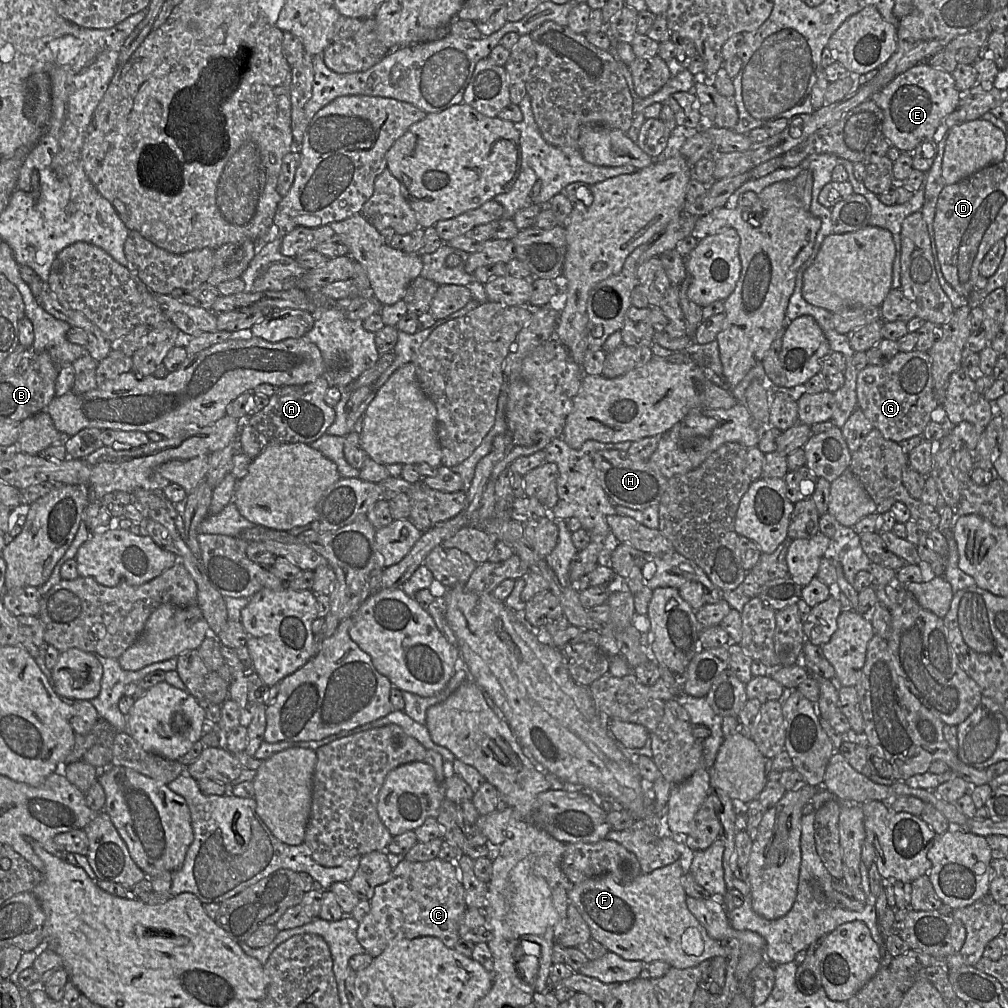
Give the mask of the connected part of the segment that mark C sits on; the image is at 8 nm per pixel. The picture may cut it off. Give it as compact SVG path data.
M438 857L423 862L404 858L393 868L389 880L375 888L370 910L359 922L357 939L373 958L394 938L433 936L453 949L460 939L459 926L466 910L465 891L455 862Z

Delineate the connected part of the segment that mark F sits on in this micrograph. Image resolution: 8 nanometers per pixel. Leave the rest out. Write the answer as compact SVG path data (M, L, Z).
M677 860L648 874L641 874L630 883L618 882L609 874L589 878L572 885L568 892L569 902L574 904L590 928L591 938L627 961L641 961L646 965L664 961L677 969L691 968L717 956L727 957L727 949L712 939L706 929L689 911L687 895L681 884L681 861Z

